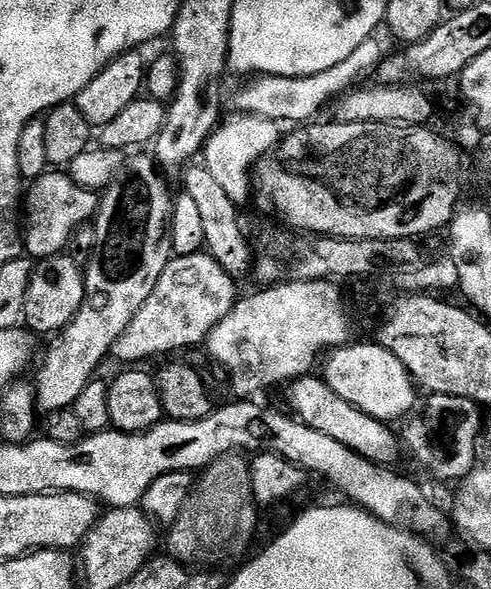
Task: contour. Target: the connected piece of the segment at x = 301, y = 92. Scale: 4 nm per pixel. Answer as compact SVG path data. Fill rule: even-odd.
M368 40L365 44L361 44L361 48L354 50L346 60L341 60L341 64L333 64L329 72L317 72L317 76L308 78L286 78L269 74L248 81L251 83L235 98L234 109L244 114L256 114L280 124L286 124L286 122L307 124L314 119L311 117L327 100L329 102L352 87L356 83L354 81L366 70L374 71L380 61L381 53L379 54L378 44L375 40Z

